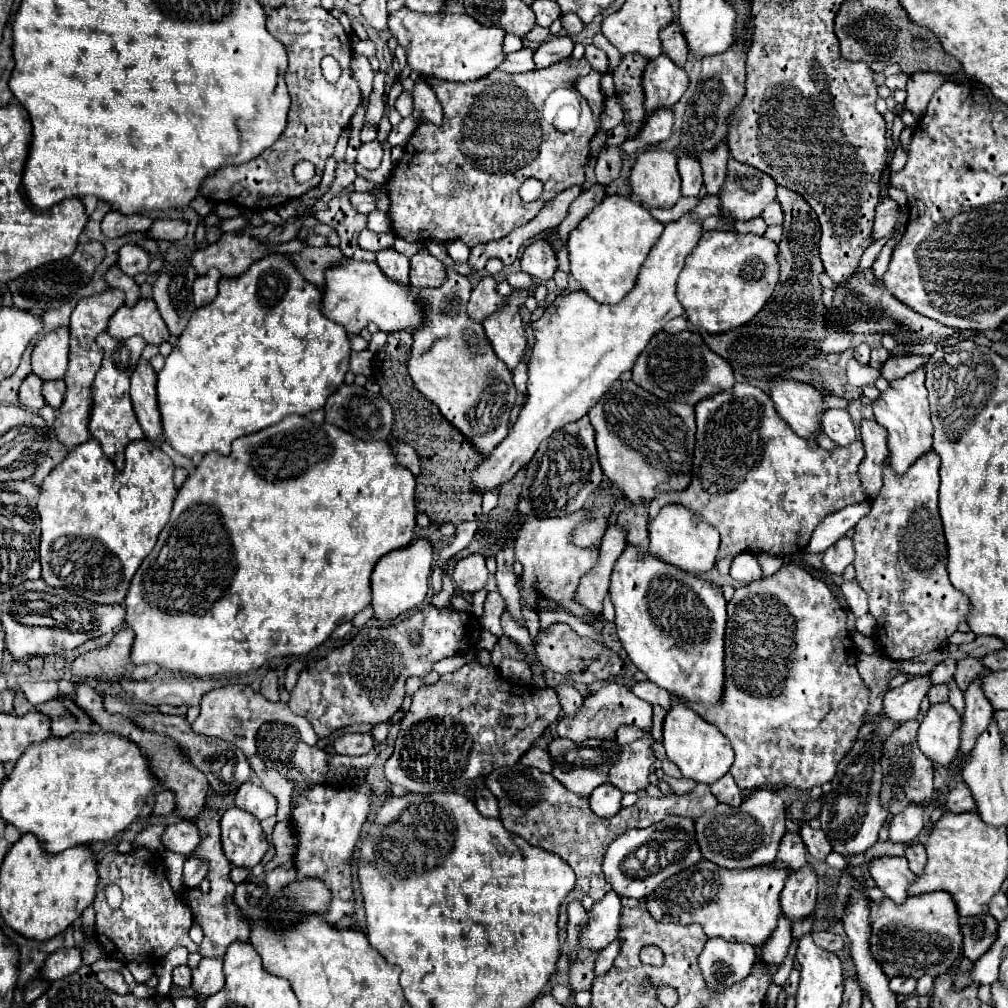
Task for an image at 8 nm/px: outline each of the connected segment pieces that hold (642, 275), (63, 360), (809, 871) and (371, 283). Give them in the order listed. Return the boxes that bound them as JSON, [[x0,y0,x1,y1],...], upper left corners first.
[[469,214,701,494],[31,326,69,380],[781,866,817,922],[321,258,421,336]]

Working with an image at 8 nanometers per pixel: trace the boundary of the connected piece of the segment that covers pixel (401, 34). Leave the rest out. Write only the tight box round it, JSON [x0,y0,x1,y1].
[387,8,503,82]

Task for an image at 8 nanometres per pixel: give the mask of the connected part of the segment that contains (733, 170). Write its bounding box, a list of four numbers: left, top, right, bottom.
[719,158,777,222]

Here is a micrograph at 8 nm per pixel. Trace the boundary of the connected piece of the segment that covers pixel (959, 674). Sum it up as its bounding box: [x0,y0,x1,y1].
[955,658,983,690]

